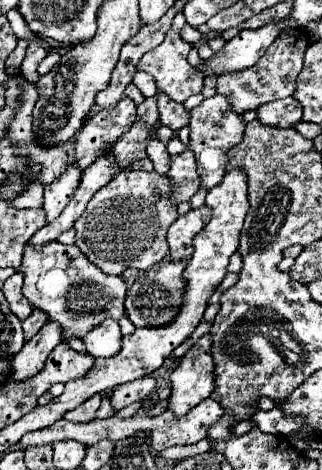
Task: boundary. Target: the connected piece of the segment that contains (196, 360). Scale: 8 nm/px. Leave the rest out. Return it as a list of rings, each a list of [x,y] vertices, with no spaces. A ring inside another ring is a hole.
[[[206,334],[196,346],[178,362],[170,374],[172,396],[170,410],[176,416],[184,416],[188,410],[206,400],[214,390],[214,360],[210,354],[212,336]]]

